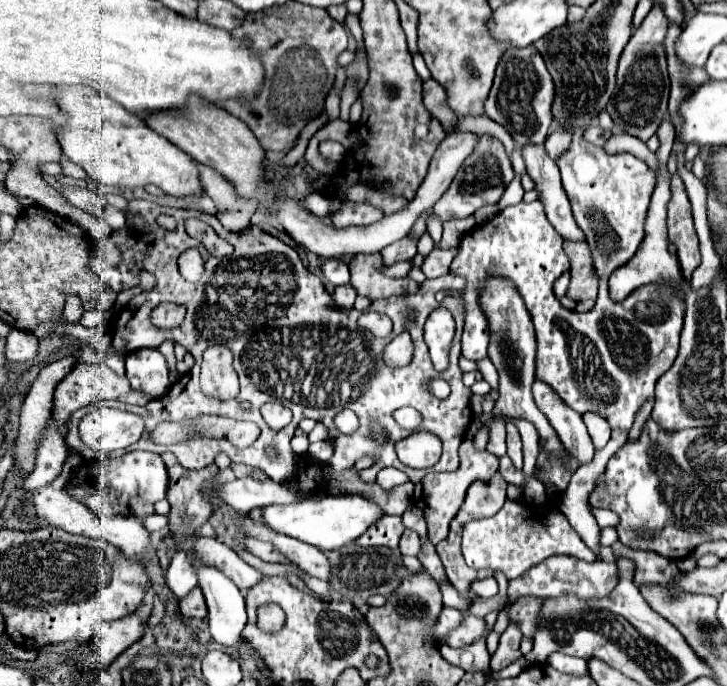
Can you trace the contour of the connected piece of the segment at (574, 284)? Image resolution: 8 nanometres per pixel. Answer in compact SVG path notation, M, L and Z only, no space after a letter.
M565 243L567 257L571 261L571 285L567 297L575 301L597 297L597 273L587 243Z

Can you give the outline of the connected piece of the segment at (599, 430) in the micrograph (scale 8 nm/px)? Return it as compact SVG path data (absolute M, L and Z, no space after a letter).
M585 413L583 415L583 421L589 429L589 435L593 439L593 445L595 449L603 449L611 437L611 429L609 429L609 423L607 421L601 421L601 417L593 417L593 413Z

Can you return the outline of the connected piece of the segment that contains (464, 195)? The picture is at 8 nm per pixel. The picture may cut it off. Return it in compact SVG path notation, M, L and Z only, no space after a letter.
M483 137L477 143L477 149L471 153L471 157L467 157L465 165L459 169L457 177L453 179L453 183L449 185L449 189L441 195L441 199L435 203L433 213L441 219L441 221L449 221L449 219L461 219L461 217L469 217L473 215L479 207L483 205L493 205L501 199L503 191L507 189L507 185L513 181L513 167L511 161L503 149L503 143L493 139L493 137Z

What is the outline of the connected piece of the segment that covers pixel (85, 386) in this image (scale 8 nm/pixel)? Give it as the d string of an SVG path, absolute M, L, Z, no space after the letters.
M77 363L75 369L71 369L71 373L55 389L51 419L57 423L57 431L65 437L71 413L77 411L77 409L81 409L81 407L85 407L85 405L89 405L89 403L93 403L93 401L101 401L101 399L117 399L117 401L133 403L133 405L145 405L149 401L149 397L145 397L143 393L133 393L133 389L129 389L127 377L115 375L109 367L105 367L105 365Z

